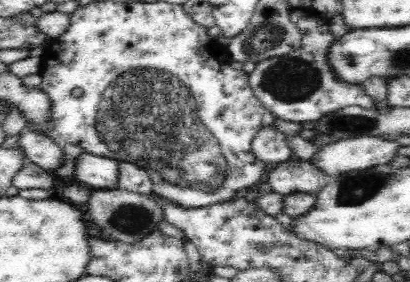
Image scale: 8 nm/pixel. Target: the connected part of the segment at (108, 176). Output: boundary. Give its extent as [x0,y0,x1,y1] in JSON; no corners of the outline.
[73,152,118,190]

